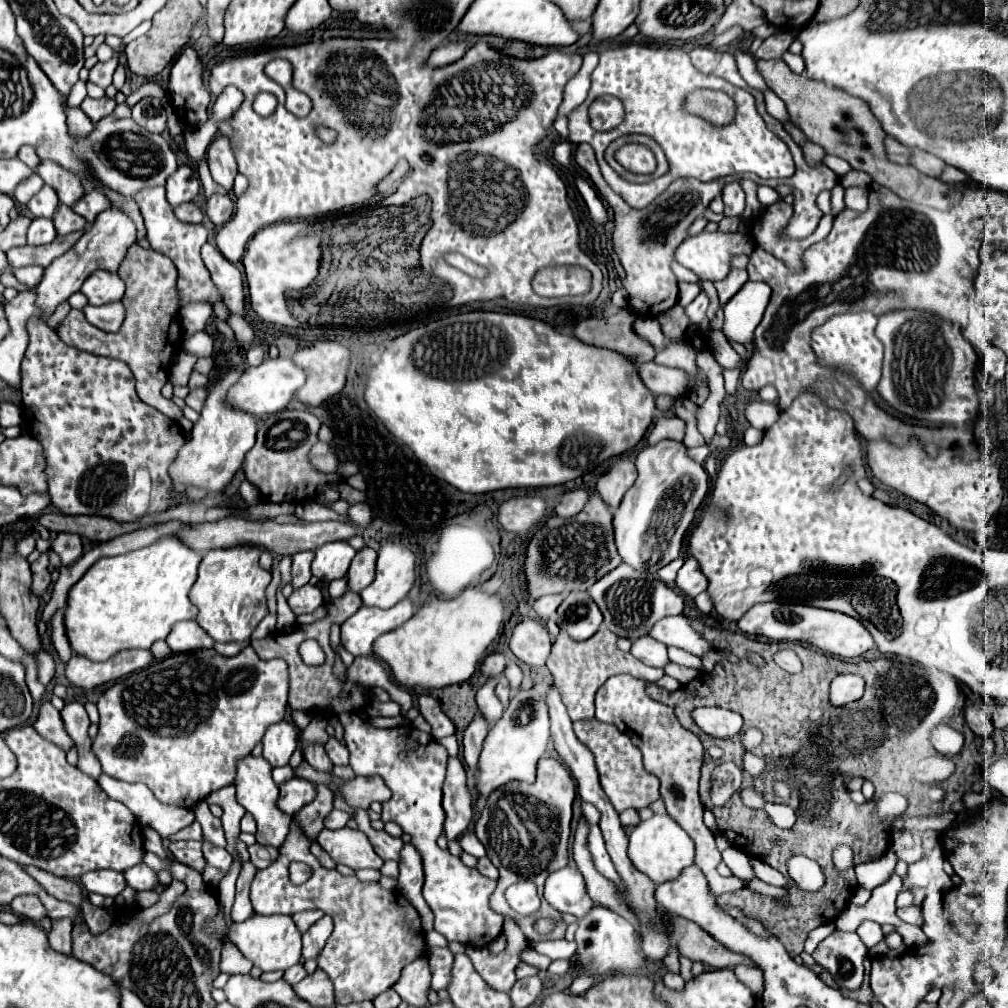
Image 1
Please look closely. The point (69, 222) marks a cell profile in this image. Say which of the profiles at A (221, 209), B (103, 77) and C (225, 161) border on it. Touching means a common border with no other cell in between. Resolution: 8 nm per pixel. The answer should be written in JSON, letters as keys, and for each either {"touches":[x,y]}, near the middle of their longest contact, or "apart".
{"A":"apart","B":"apart","C":"apart"}

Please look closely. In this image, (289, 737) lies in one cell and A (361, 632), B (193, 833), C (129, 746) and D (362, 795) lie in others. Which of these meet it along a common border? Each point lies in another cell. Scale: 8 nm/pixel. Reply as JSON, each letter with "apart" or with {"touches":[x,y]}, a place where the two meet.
{"A":"apart","B":"apart","C":{"touches":[268,727]},"D":"apart"}

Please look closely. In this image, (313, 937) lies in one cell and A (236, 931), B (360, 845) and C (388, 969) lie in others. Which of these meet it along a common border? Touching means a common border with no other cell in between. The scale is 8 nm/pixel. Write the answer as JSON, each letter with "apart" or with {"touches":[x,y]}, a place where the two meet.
{"A":{"touches":[301,944]},"B":"apart","C":{"touches":[328,937]}}

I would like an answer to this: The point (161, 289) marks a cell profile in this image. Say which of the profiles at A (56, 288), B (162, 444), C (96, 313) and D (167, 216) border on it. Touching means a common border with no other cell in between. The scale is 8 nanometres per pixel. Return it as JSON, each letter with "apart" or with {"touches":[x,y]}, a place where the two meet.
{"A":{"touches":[124,256]},"B":{"touches":[90,352]},"C":{"touches":[103,329]},"D":{"touches":[177,272]}}

